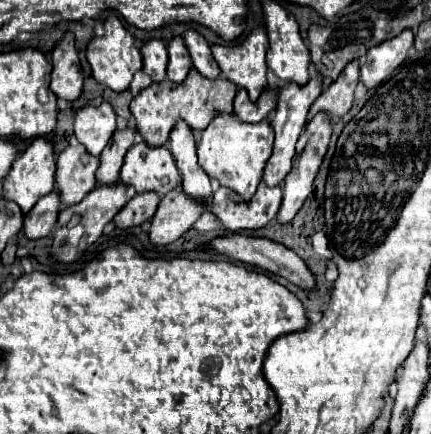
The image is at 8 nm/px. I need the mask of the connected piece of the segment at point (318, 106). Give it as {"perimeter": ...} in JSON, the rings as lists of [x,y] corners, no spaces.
{"perimeter":[[[356,59],[356,61],[350,61],[346,69],[338,75],[338,79],[332,81],[330,87],[324,89],[324,93],[314,101],[308,119],[312,119],[314,113],[318,111],[326,111],[332,117],[332,121],[346,115],[348,109],[352,107],[354,89],[358,81],[360,81],[360,61]]]}

